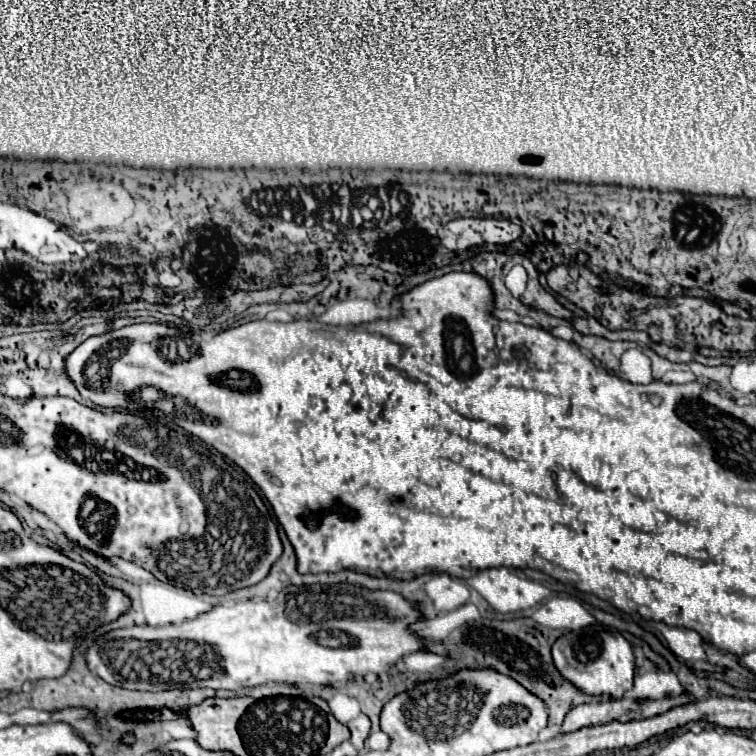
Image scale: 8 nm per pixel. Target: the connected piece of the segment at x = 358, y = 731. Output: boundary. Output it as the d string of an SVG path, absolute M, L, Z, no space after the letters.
M360 714L358 718L350 720L346 726L352 732L352 738L350 738L352 746L356 750L364 750L366 738L370 734L370 720L368 720L368 716L366 714Z

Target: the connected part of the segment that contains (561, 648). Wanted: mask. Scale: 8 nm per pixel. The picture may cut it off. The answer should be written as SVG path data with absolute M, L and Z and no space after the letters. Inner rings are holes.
M598 624L562 634L552 646L552 662L556 662L556 670L560 670L562 678L568 678L572 686L590 696L606 694L610 698L622 698L634 682L636 666L630 642L618 630Z

